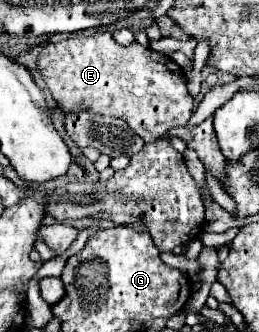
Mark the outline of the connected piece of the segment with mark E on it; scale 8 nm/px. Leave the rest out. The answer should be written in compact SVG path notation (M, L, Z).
M109 31L49 43L39 53L37 67L65 113L85 109L119 117L145 143L157 141L171 127L185 125L193 115L195 103L187 91L183 69L171 57L139 43L131 43L131 47L119 45Z

